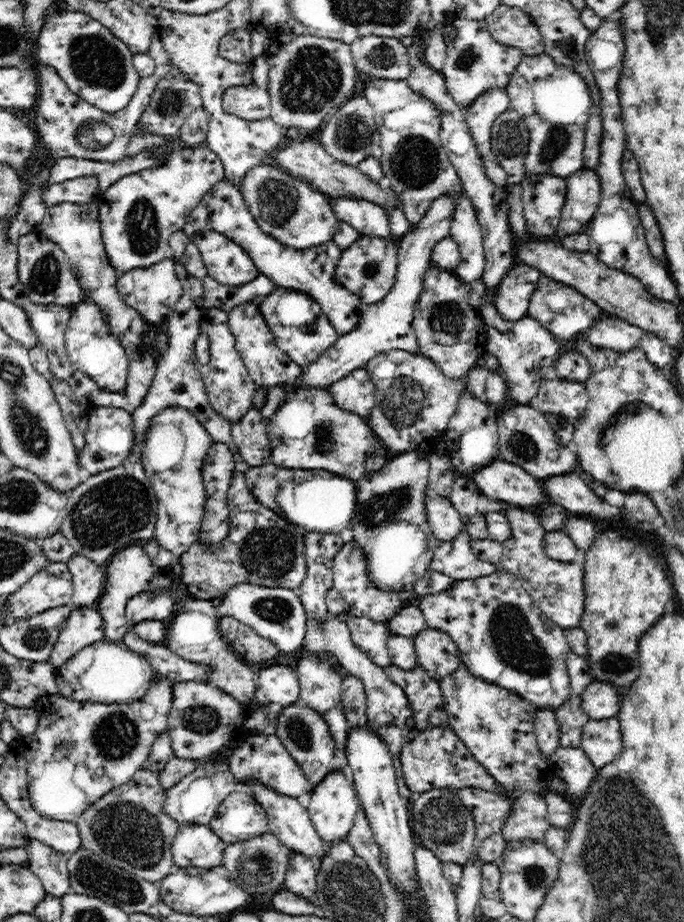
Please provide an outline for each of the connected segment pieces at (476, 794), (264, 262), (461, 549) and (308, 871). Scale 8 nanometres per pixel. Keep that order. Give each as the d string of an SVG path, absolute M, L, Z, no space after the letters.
M476 787L456 789L456 793L472 813L478 840L501 834L502 826L506 825L512 810L512 801L506 795Z
M224 179L217 182L201 198L198 206L195 206L186 218L186 224L183 227L185 235L192 237L199 231L206 230L224 234L228 239L240 245L250 255L259 272L271 278L278 287L294 289L313 298L321 306L323 314L326 315L339 336L354 330L368 304L336 282L336 269L342 254L340 247L333 240L304 250L296 250L281 244L258 227L258 222L245 204L244 197L234 185Z
M464 528L454 540L435 540L434 558L429 568L440 572L454 581L466 581L498 572L500 566L480 560L470 546L470 534Z
M292 853L289 868L285 872L283 888L314 902L317 887L316 875L311 859Z

